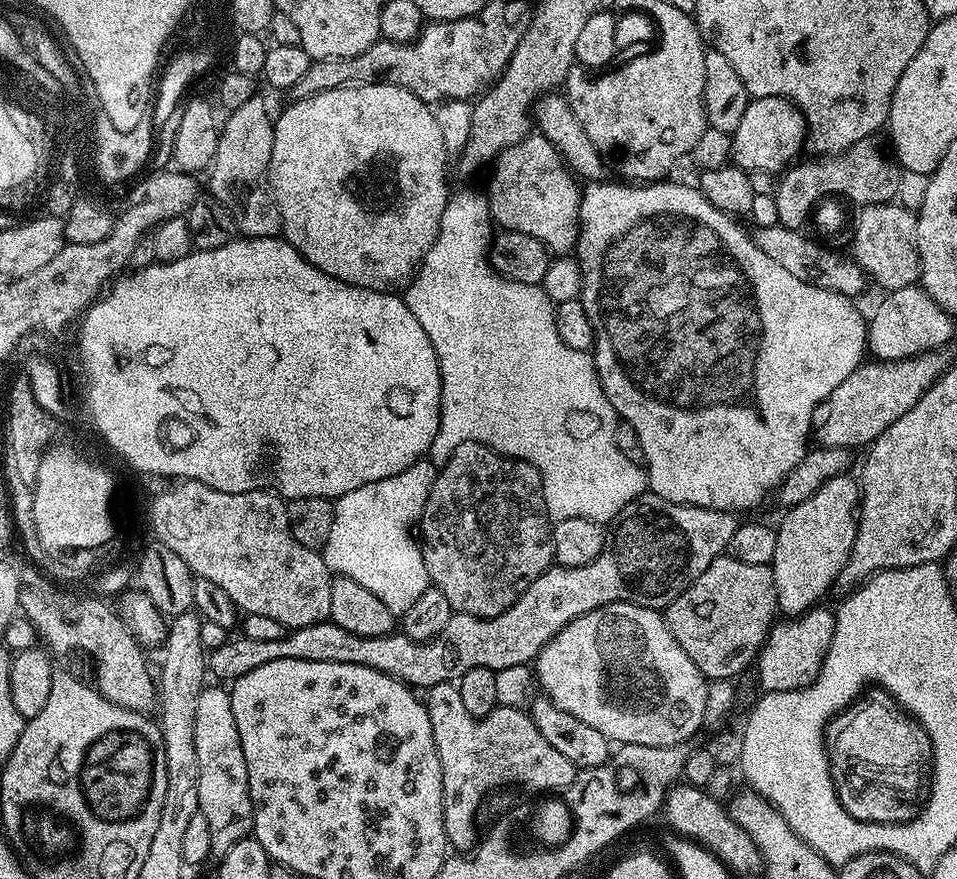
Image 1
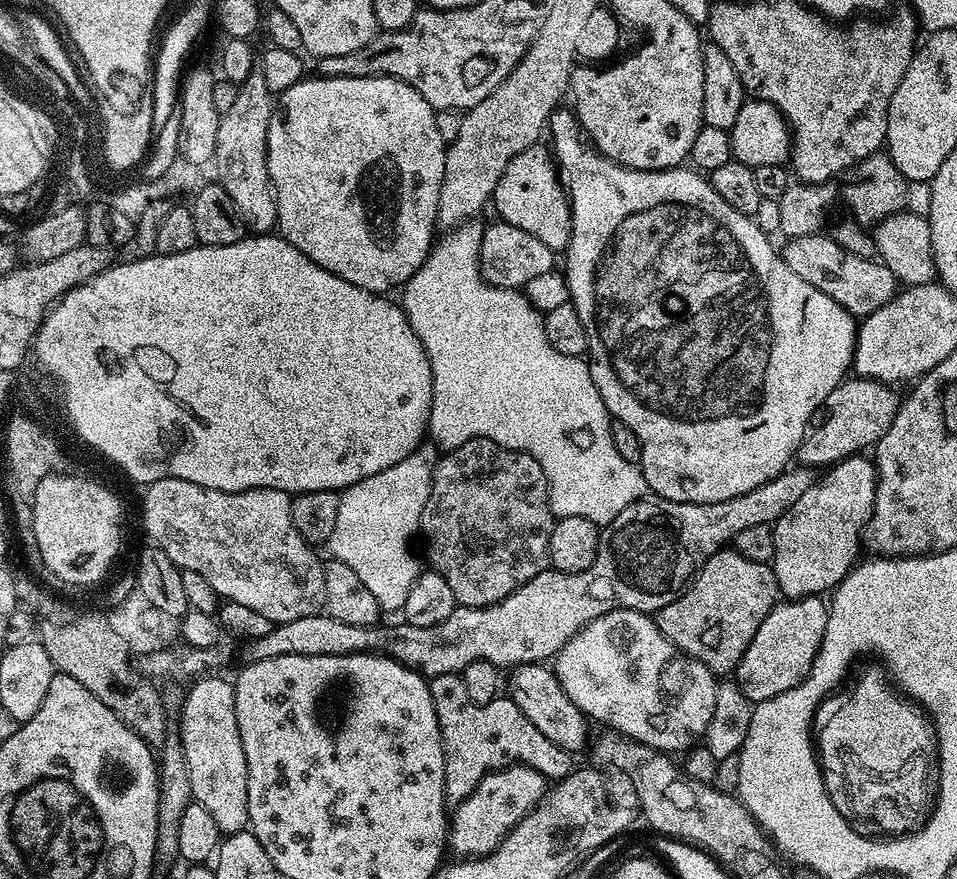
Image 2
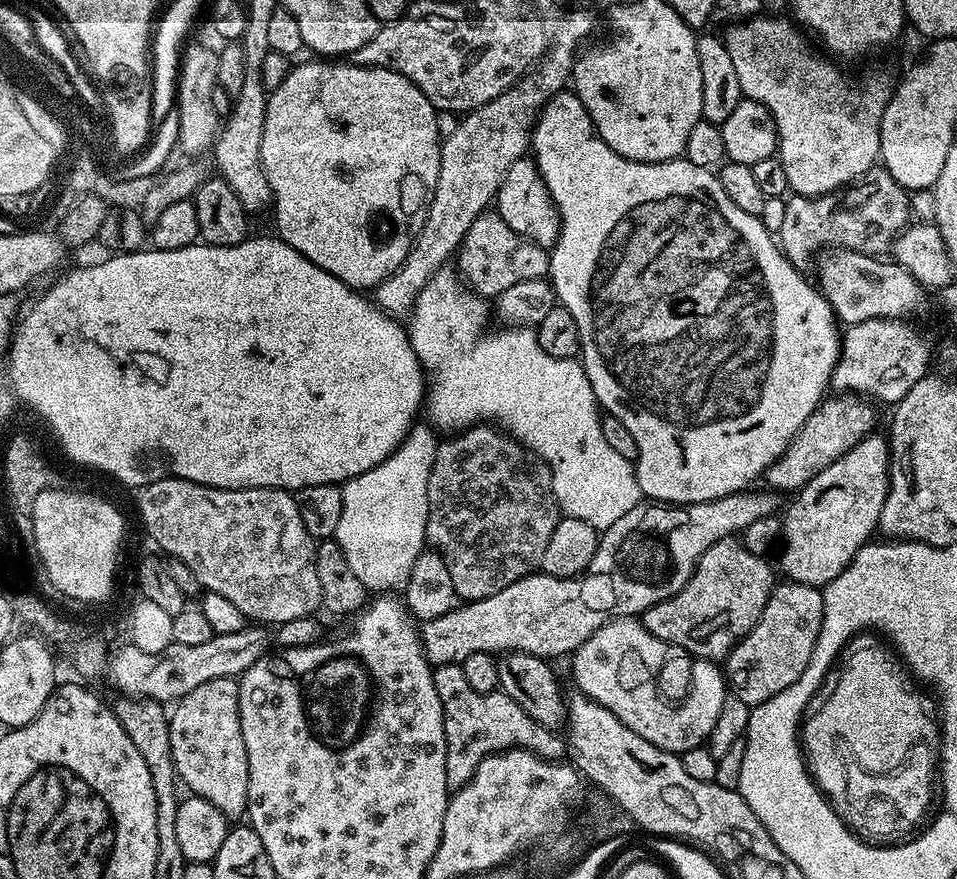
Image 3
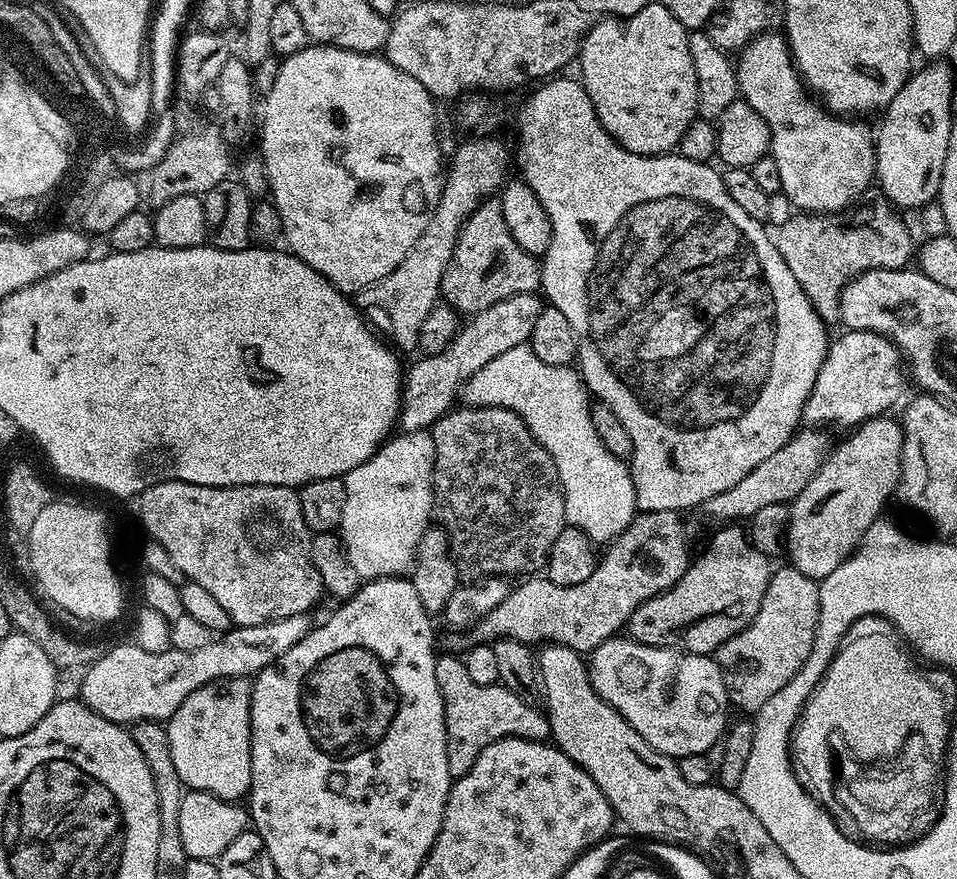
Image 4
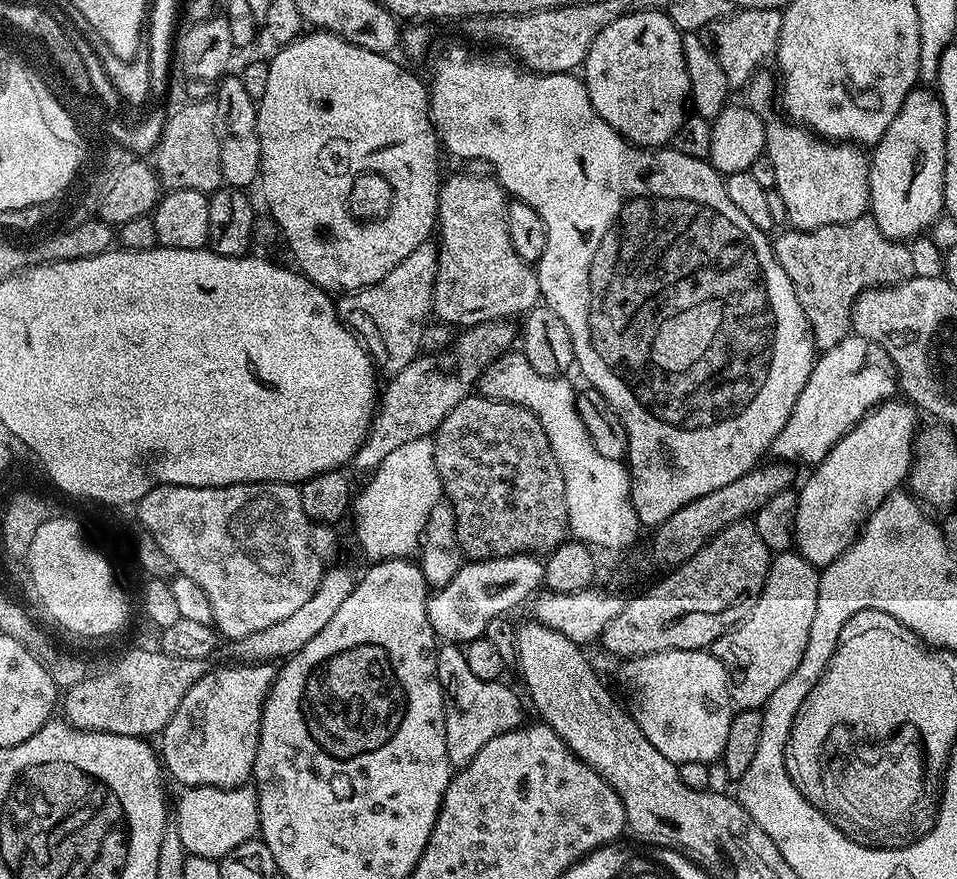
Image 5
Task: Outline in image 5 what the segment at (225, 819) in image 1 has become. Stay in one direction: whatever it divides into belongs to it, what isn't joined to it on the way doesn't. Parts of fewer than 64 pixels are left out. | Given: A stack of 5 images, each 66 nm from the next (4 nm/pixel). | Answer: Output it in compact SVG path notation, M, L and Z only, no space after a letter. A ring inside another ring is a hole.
M228 662L225 668L209 667L202 678L178 702L178 710L170 718L163 732L159 733L158 752L163 767L180 783L189 788L239 788L252 780L254 758L258 754L260 723L264 699L276 680L277 665L272 662Z

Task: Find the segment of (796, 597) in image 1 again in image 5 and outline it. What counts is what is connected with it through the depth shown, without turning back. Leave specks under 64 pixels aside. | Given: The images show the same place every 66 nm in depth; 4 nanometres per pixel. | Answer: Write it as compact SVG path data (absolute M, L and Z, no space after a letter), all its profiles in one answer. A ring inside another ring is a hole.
M893 398L885 400L879 408L872 409L867 416L863 416L861 420L855 424L855 426L848 431L846 435L840 439L837 444L826 454L826 458L821 464L815 465L811 469L812 477L804 484L804 489L799 489L796 498L796 531L794 533L794 548L795 551L800 553L802 558L806 558L806 562L810 562L817 570L823 570L828 565L833 564L846 549L851 546L856 537L860 535L862 531L862 525L868 521L874 514L874 510L878 510L878 506L882 506L882 502L887 498L891 492L897 491L901 487L900 484L909 479L912 471L912 458L914 455L914 449L916 447L916 438L918 435L918 427L916 428L916 416L918 412L915 407L907 399L904 398Z

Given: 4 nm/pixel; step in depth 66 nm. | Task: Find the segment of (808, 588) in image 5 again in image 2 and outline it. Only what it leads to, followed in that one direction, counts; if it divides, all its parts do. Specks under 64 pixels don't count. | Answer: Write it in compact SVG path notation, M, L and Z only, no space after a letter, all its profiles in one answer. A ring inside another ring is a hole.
M820 596L781 599L758 626L758 634L746 646L734 673L737 686L753 705L774 698L774 694L786 694L786 690L798 686L810 674L818 646L822 646L822 634L826 634L828 604L822 601Z

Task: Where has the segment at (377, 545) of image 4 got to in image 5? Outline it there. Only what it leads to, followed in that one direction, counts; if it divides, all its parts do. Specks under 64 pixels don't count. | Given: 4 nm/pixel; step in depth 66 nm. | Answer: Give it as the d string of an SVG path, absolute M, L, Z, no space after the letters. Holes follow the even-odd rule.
M418 438L414 442L406 442L406 446L398 446L398 450L393 450L391 454L386 454L386 458L382 458L380 465L365 480L368 481L365 482L364 489L361 492L359 489L354 496L356 540L360 543L361 550L372 562L411 557L419 549L420 536L424 533L430 510L434 510L434 506L442 500L433 441L429 438Z

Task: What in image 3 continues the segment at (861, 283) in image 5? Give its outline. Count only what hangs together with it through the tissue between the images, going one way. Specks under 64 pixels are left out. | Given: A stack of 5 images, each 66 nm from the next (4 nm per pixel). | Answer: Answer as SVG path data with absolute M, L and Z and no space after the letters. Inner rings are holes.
M882 166L872 168L859 182L831 196L789 195L785 199L783 223L778 243L784 257L801 270L814 257L830 248L849 248L867 256L883 257L897 236L908 227L912 201L908 189L898 186Z

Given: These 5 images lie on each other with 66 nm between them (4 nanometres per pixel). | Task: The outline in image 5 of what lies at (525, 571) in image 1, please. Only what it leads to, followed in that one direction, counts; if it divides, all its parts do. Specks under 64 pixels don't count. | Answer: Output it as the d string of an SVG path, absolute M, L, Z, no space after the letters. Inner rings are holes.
M479 394L467 396L436 427L434 458L443 495L456 515L460 551L469 561L547 554L564 543L569 535L566 482L558 458L554 458L550 450L542 422L538 422L526 406L491 400Z

